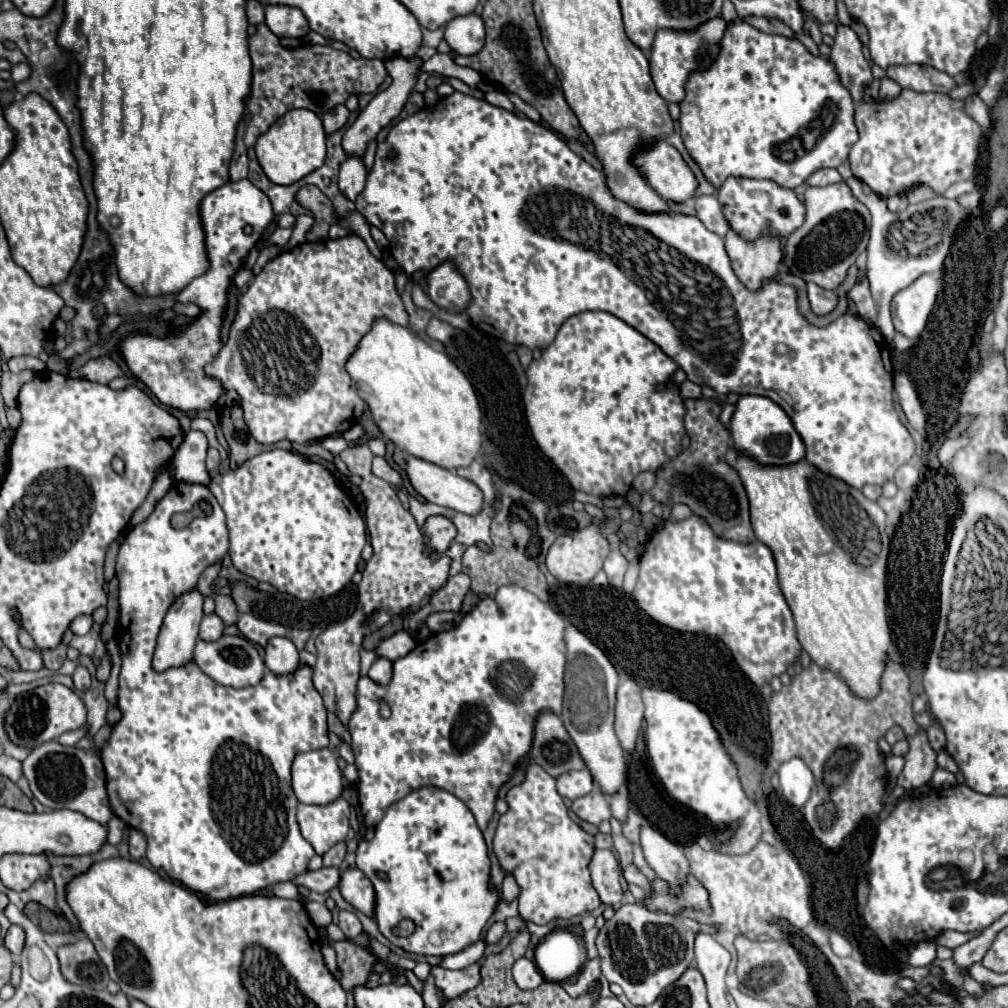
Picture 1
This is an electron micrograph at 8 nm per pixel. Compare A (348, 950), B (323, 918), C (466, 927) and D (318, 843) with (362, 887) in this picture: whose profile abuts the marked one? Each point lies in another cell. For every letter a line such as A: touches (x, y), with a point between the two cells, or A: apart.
A: apart
B: apart
C: touches (372, 887)
D: apart

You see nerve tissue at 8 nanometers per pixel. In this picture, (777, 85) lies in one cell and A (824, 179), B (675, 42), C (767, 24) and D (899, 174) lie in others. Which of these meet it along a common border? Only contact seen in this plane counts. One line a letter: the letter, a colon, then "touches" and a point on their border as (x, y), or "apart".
A: touches (821, 169)
B: touches (703, 68)
C: touches (765, 31)
D: touches (856, 129)

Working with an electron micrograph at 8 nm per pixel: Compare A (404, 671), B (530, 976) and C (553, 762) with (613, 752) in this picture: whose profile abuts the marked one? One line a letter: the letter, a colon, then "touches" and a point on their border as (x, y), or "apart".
A: touches (564, 668)
B: apart
C: touches (573, 741)

